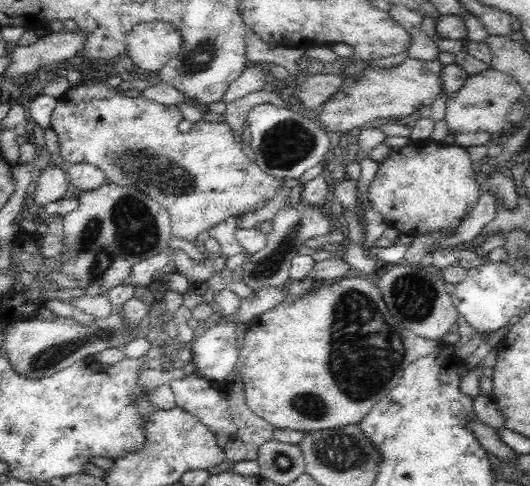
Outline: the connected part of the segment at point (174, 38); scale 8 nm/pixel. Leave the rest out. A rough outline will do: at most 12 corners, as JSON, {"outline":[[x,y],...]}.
{"outline":[[165,22],[135,25],[126,56],[144,75],[183,50]]}

